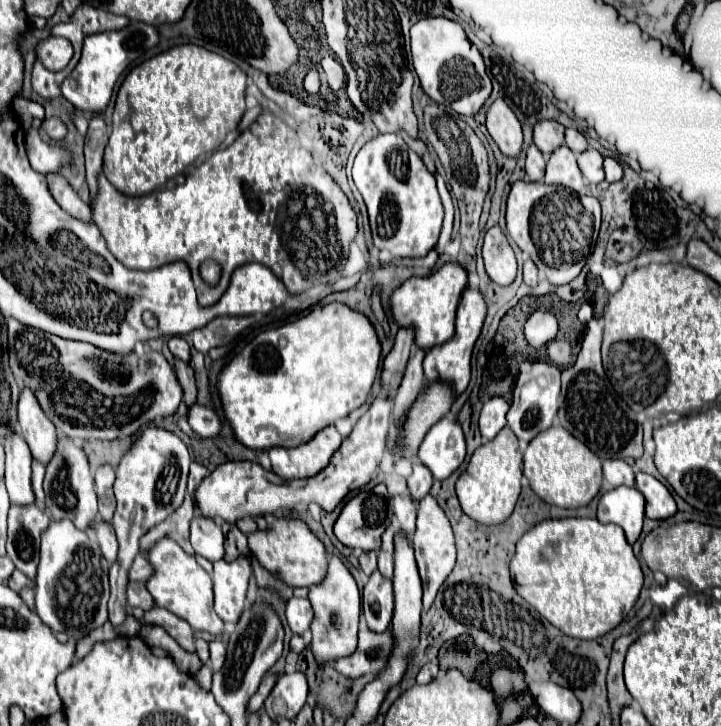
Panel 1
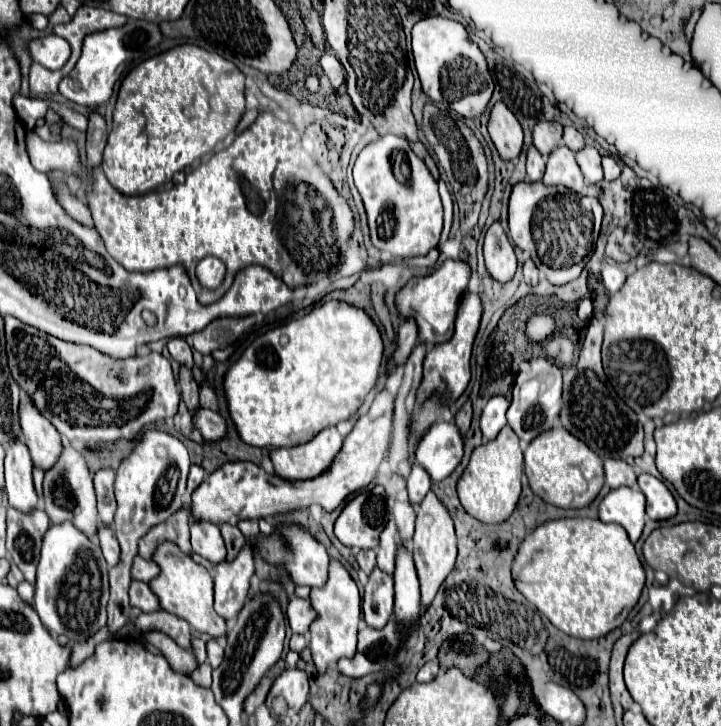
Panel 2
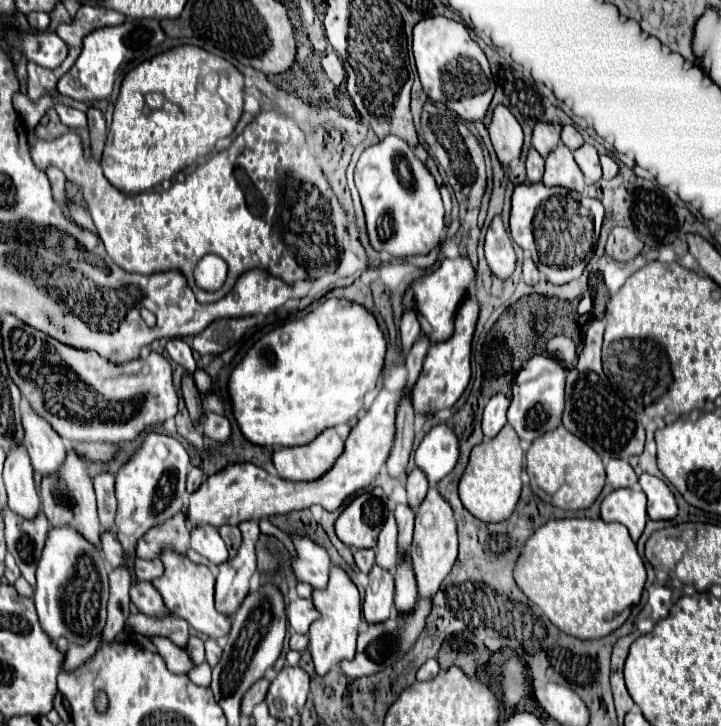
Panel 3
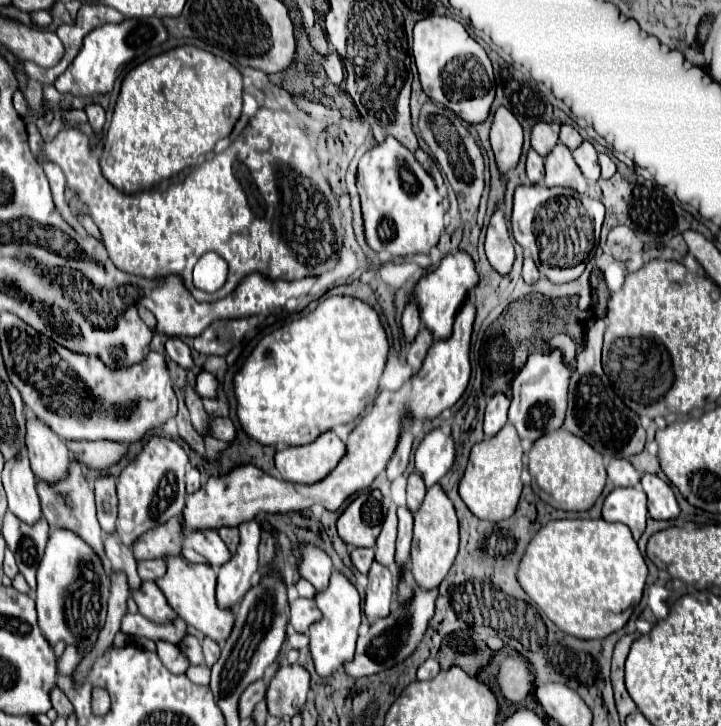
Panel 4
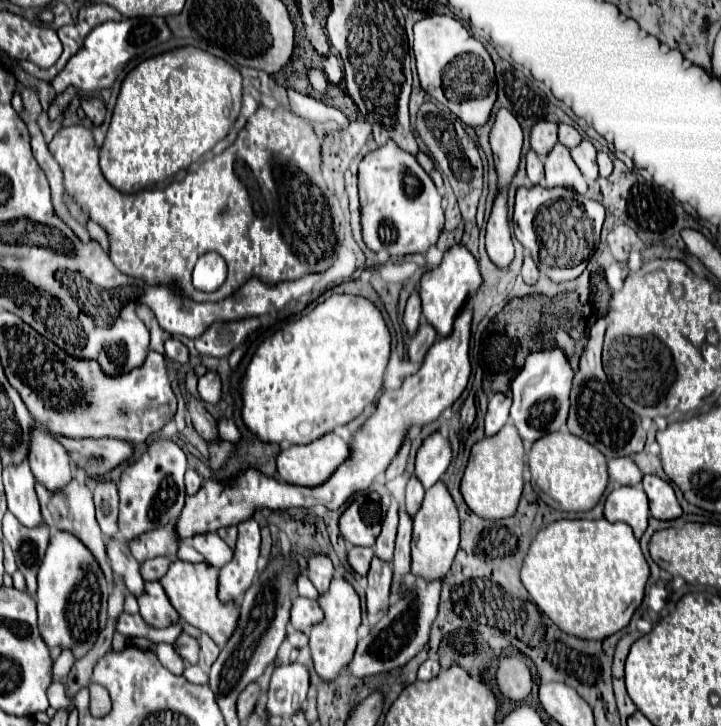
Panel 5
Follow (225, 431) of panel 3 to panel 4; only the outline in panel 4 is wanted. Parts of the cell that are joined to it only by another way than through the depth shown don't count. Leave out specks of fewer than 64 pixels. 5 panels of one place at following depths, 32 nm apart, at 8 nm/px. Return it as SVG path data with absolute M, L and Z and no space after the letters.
M212 418L210 432L214 438L226 440L226 442L232 442L236 438L236 428L234 428L230 418Z

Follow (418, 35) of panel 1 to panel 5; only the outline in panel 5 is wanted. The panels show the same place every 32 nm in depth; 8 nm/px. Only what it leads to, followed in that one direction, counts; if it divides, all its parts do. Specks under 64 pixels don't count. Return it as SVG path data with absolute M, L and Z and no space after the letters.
M428 16L414 26L414 56L422 88L428 96L436 98L450 108L466 126L482 126L488 122L496 102L494 62L462 22L450 16Z

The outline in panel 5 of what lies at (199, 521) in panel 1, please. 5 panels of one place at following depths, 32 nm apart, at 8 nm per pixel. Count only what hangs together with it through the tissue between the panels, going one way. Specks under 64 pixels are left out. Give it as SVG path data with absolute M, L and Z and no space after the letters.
M216 532L192 536L188 544L192 544L206 558L206 562L216 568L222 568L224 564L228 564L228 560L232 560L232 550Z

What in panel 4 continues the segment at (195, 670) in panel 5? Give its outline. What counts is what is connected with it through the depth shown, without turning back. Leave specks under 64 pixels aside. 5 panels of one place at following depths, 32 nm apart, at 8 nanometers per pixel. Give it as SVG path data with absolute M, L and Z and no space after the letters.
M200 664L200 666L190 666L190 668L186 670L186 676L188 676L192 682L202 684L202 686L206 686L206 684L210 682L210 670L208 670L204 664Z

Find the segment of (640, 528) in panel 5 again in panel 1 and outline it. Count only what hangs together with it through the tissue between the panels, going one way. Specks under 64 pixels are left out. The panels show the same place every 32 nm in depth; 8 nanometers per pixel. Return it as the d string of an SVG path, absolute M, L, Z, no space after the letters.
M620 486L620 488L606 492L598 502L598 520L602 524L612 522L612 524L622 526L628 542L634 544L638 540L638 536L642 532L642 524L644 524L644 496L636 488L628 488L628 486Z

